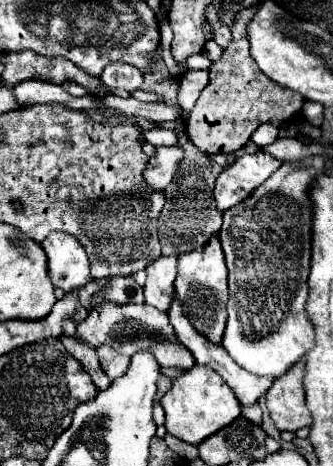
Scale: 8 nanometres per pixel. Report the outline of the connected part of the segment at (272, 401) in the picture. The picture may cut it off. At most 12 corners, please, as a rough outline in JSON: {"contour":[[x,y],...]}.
{"contour":[[305,363],[267,391],[279,431],[311,427],[303,391]]}

